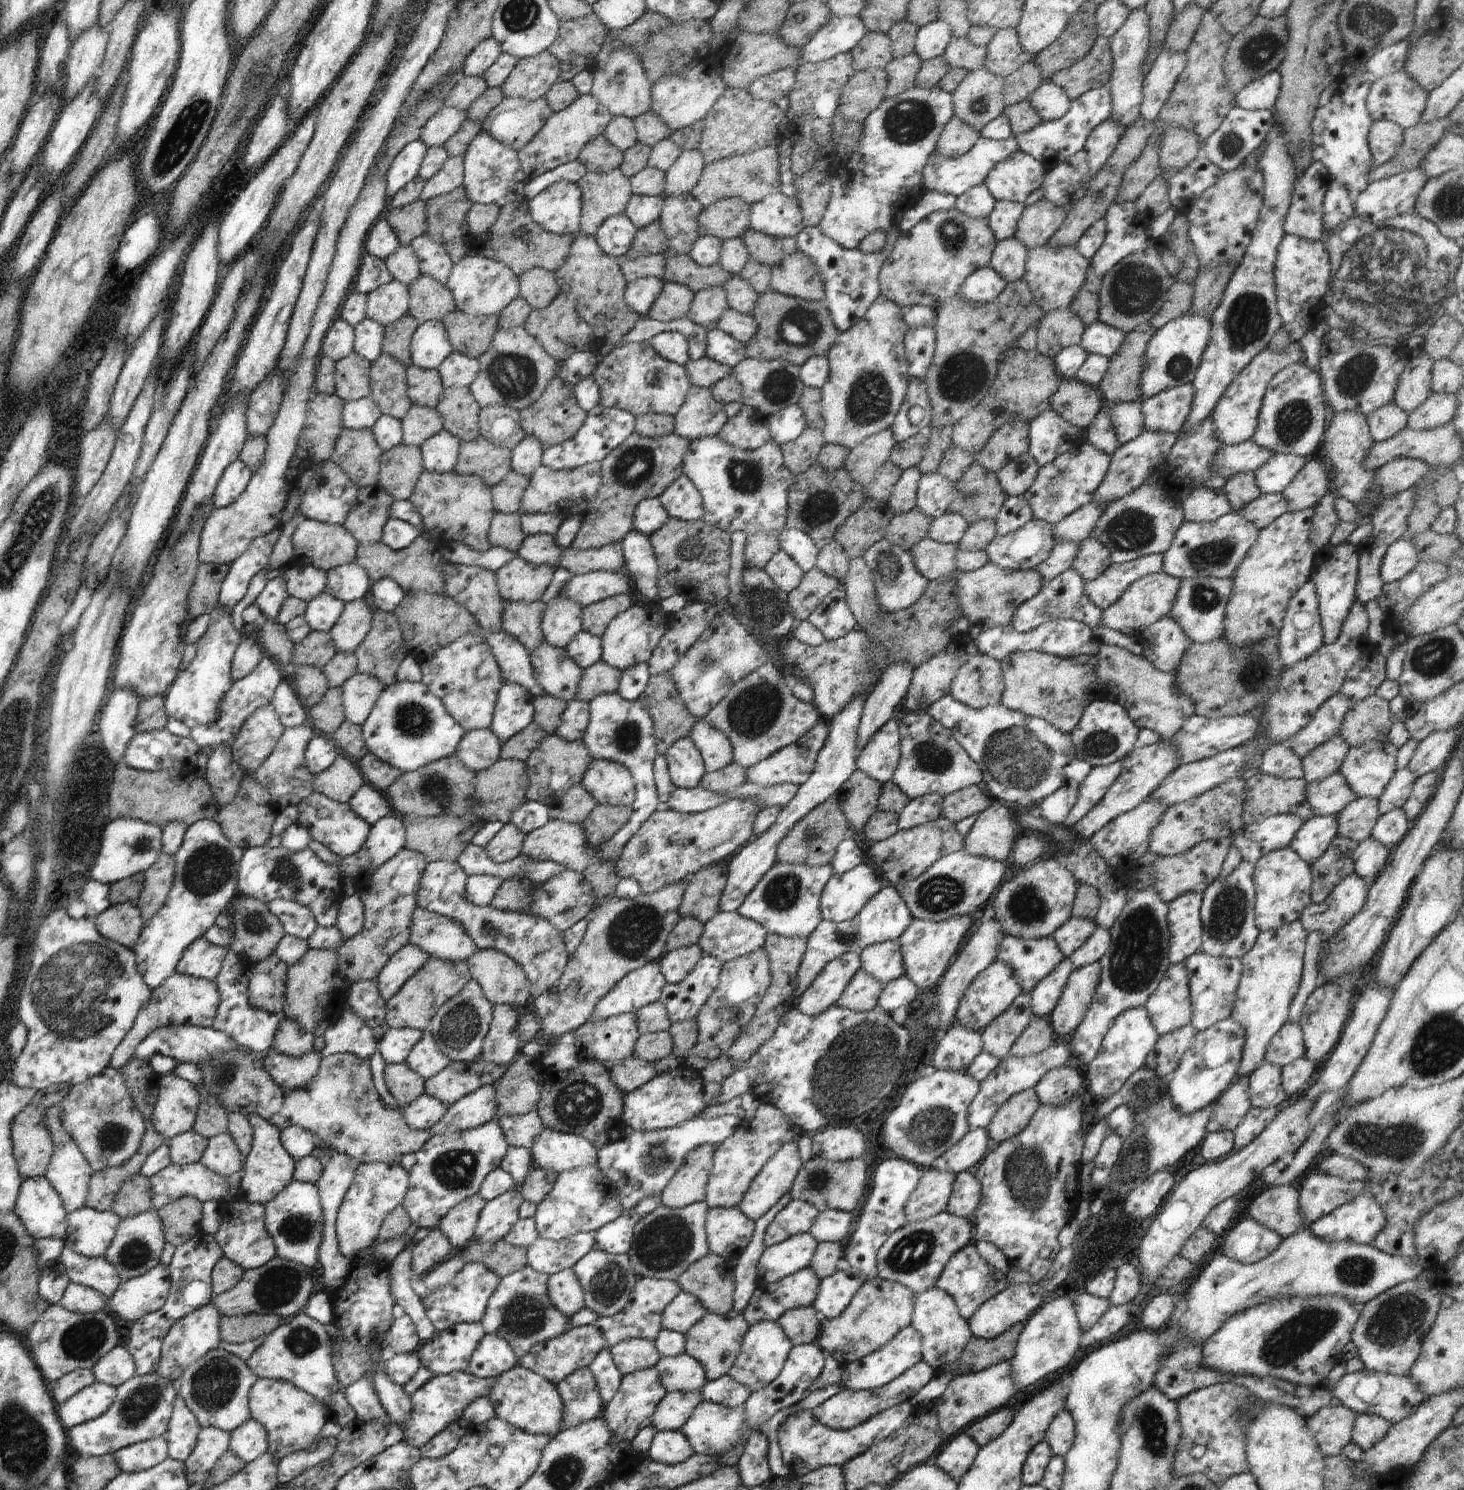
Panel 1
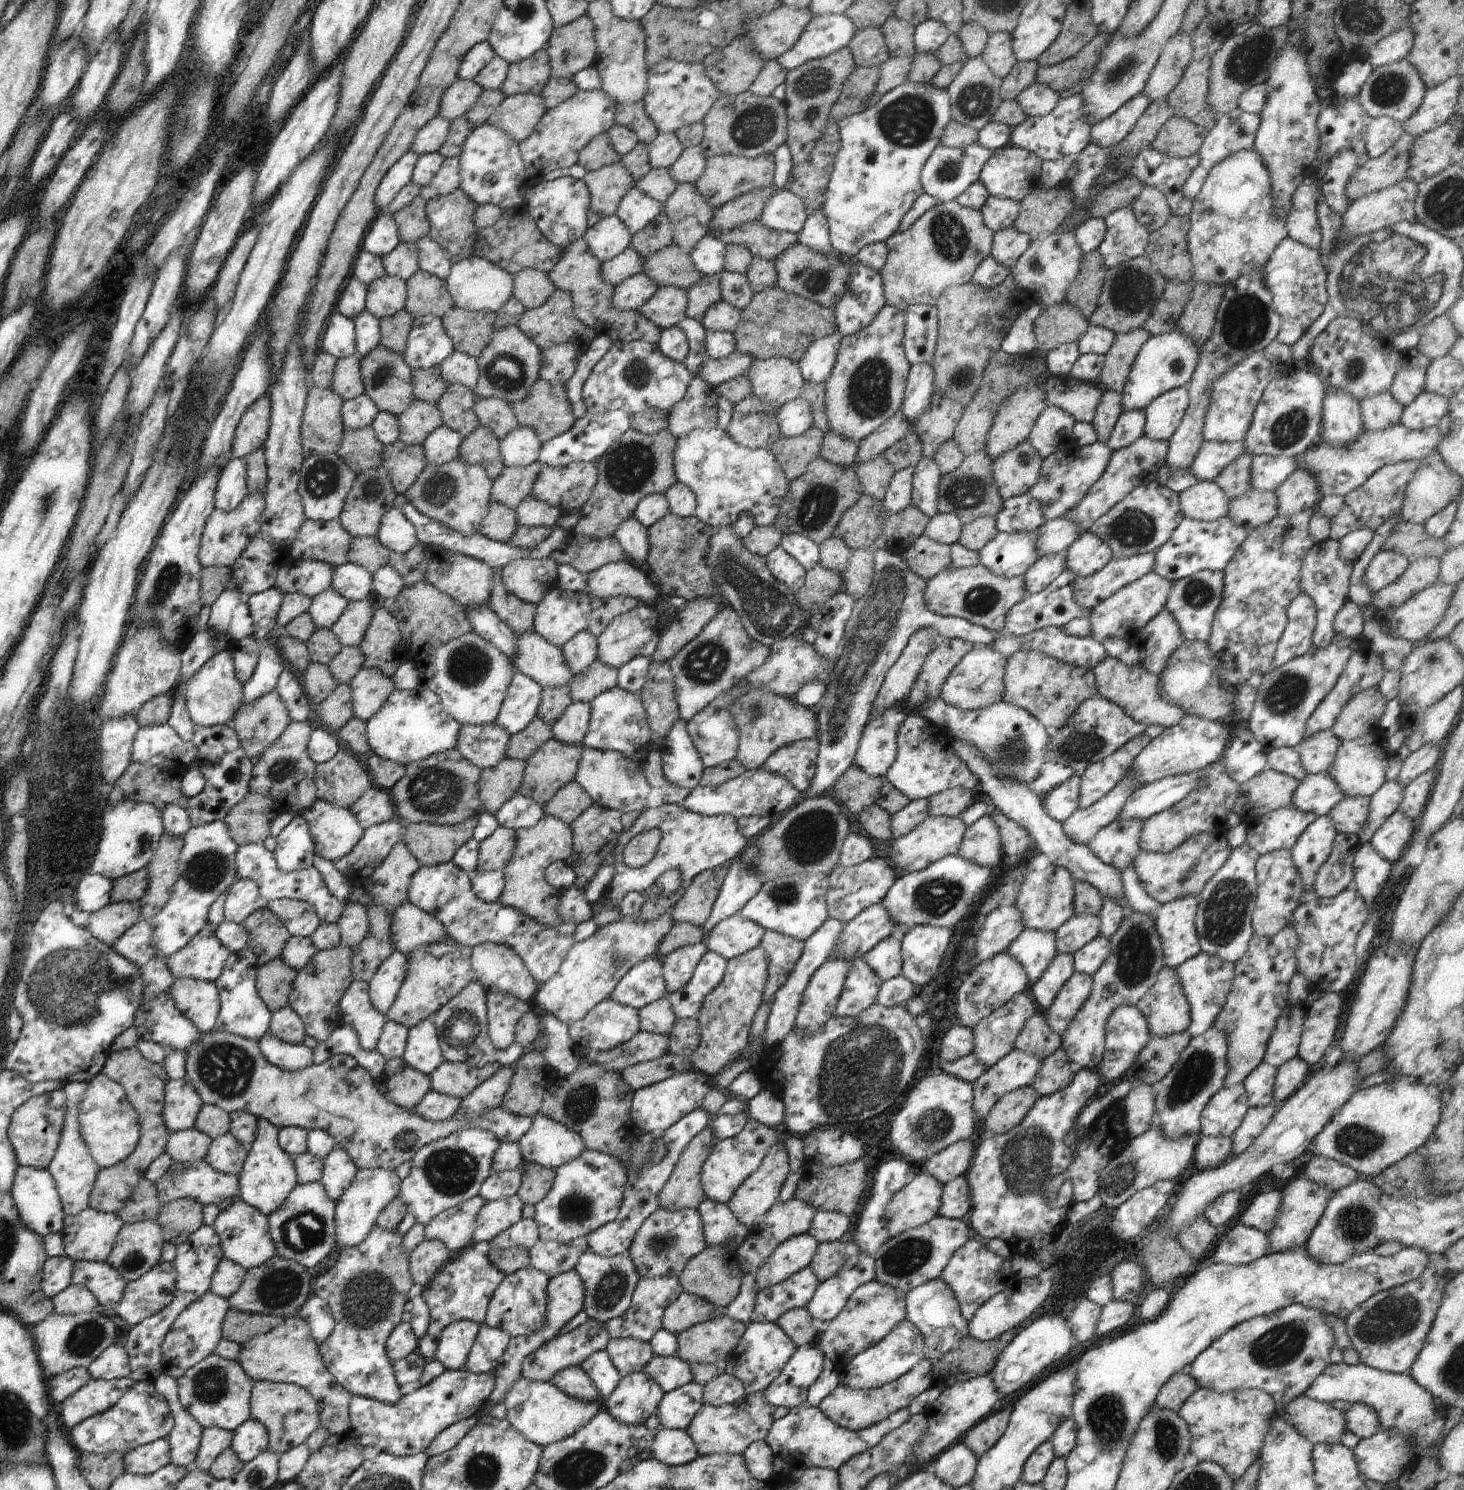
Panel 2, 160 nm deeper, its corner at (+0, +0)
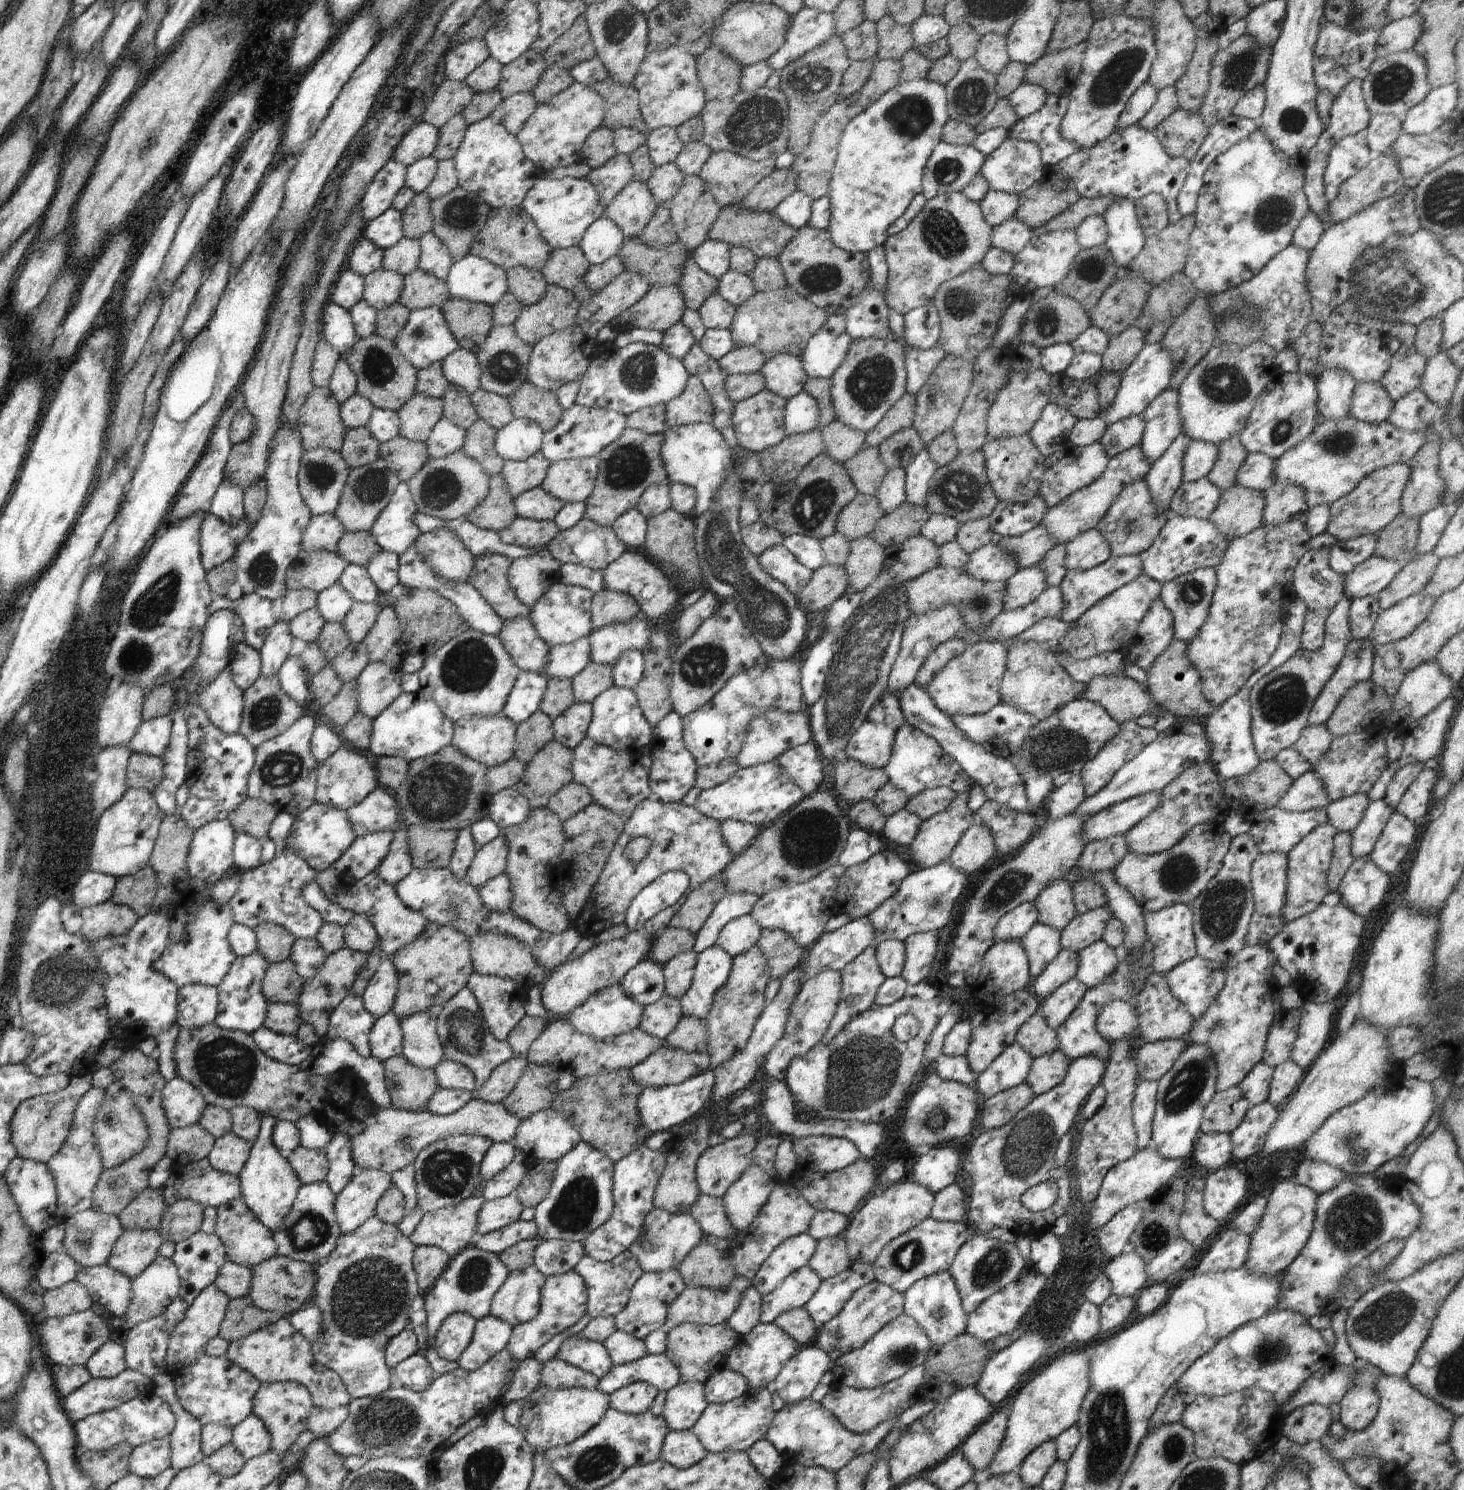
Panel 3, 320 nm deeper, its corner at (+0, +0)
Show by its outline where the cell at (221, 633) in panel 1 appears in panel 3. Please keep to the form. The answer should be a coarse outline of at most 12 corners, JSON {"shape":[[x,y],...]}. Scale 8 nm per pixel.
{"shape":[[230,666],[196,698],[216,728],[238,734],[243,691]]}

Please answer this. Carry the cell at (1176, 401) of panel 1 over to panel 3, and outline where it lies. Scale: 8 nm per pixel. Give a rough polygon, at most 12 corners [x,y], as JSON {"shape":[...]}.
{"shape":[[1162,391],[1144,410],[1139,442],[1156,462],[1183,432],[1178,391]]}

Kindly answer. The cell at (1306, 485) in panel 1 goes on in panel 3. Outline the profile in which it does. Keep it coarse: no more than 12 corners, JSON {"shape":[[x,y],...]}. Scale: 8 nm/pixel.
{"shape":[[1276,482],[1263,493],[1264,525],[1310,509],[1299,486]]}

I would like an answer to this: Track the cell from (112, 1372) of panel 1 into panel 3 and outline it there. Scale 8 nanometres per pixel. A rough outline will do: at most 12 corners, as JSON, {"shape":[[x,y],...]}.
{"shape":[[102,1344],[85,1367],[92,1379],[118,1376],[127,1369],[124,1347]]}

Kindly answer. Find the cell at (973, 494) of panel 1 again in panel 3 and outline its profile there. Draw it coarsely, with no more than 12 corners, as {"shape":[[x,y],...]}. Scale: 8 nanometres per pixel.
{"shape":[[985,454],[938,467],[924,507],[961,525],[998,501]]}

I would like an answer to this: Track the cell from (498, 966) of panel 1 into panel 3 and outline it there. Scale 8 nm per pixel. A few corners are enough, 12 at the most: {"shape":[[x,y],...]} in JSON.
{"shape":[[496,931],[470,938],[474,971],[542,985],[526,943]]}

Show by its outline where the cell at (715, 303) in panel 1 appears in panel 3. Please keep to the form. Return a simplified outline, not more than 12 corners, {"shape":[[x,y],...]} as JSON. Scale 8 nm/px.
{"shape":[[691,254],[680,282],[685,306],[697,311],[719,278],[698,268]]}

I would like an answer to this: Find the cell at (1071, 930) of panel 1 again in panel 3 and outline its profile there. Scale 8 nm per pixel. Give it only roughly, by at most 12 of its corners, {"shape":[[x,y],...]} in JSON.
{"shape":[[1113,912],[1077,914],[1061,932],[1062,949],[1100,941]]}

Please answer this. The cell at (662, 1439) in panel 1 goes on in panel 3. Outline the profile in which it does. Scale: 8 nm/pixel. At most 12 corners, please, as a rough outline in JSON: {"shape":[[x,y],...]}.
{"shape":[[691,1430],[668,1431],[661,1458],[679,1469],[709,1452]]}

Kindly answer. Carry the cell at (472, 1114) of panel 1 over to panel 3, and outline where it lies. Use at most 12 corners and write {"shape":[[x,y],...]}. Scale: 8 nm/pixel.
{"shape":[[512,1057],[488,1077],[474,1100],[501,1103],[526,1070],[526,1057]]}

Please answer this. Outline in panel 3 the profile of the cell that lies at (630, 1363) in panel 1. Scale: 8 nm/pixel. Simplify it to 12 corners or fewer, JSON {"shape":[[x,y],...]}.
{"shape":[[616,1330],[604,1342],[614,1365],[647,1355],[643,1340]]}

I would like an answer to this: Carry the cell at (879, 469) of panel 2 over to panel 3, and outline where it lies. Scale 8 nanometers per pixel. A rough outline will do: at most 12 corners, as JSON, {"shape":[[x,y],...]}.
{"shape":[[865,445],[843,467],[856,490],[874,495],[887,473],[879,447]]}

